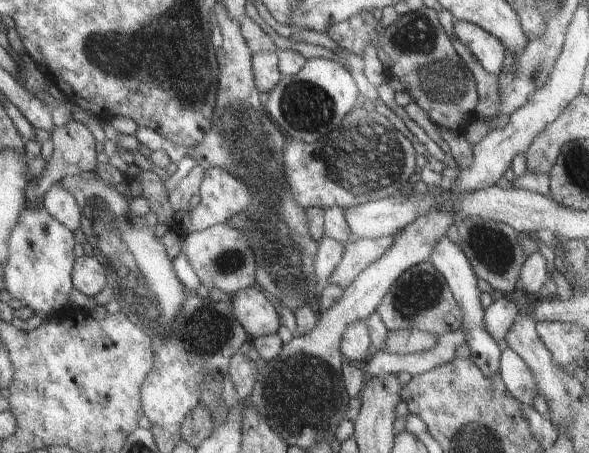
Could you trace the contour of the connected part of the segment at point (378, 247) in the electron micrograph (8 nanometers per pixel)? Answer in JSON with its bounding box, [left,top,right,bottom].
[329,235,395,289]

